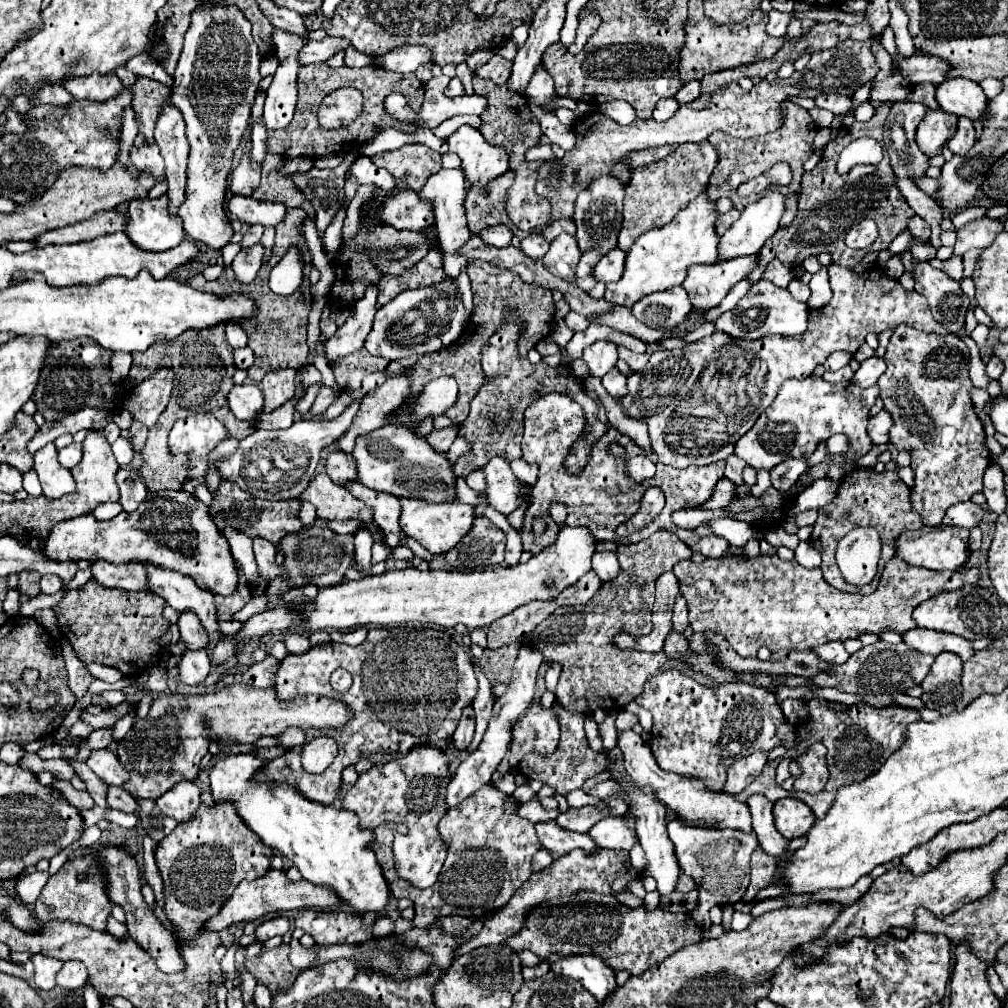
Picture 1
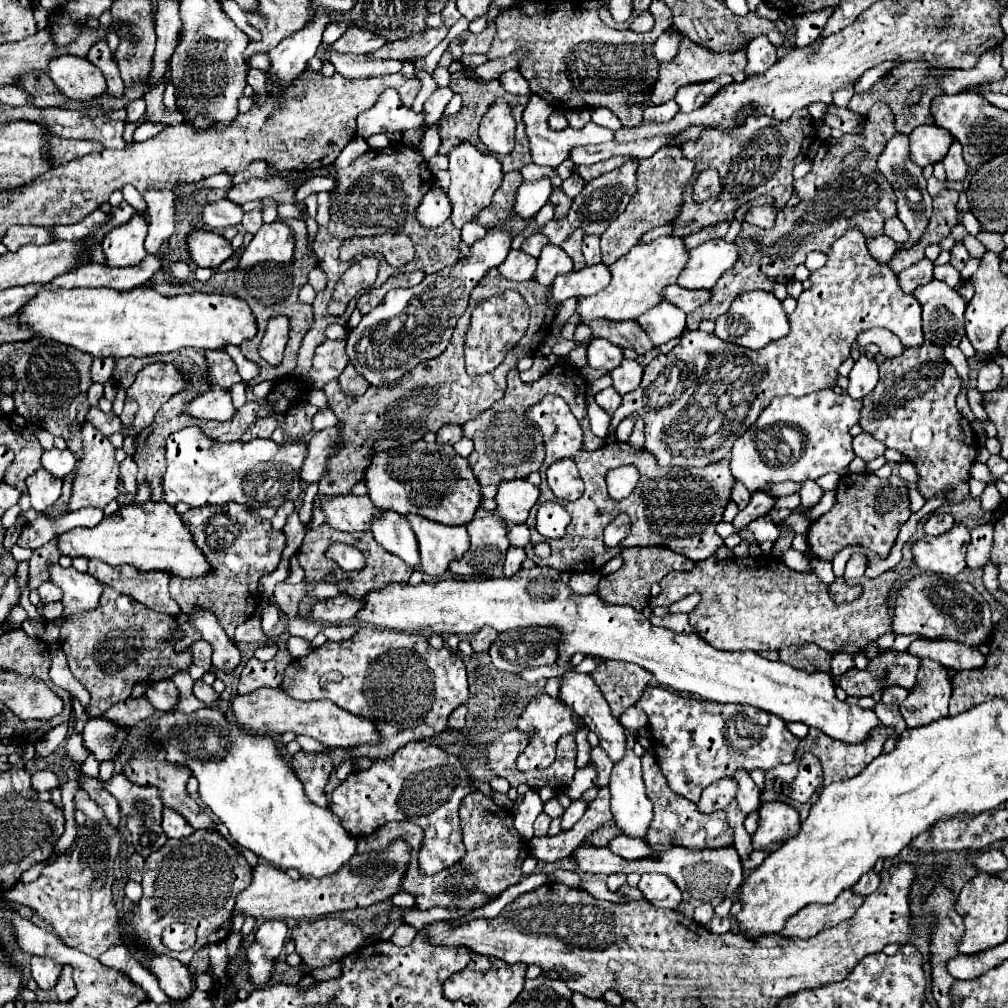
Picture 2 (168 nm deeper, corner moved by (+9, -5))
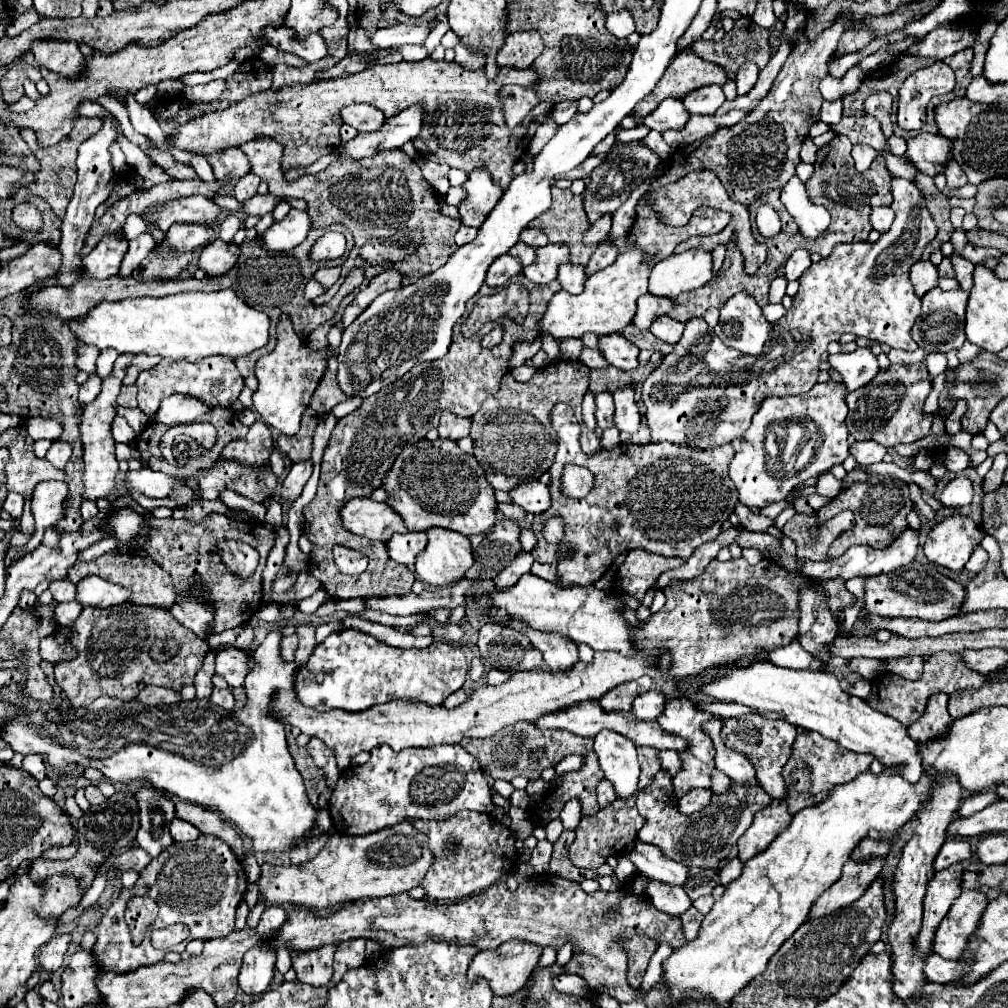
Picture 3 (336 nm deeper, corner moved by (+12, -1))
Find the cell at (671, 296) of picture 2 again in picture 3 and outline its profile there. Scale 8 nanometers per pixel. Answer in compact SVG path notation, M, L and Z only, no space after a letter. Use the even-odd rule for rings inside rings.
M643 294L637 300L637 314L633 318L633 324L641 330L647 330L653 322L653 318L667 314L675 306L673 298L667 296L655 296L655 294Z

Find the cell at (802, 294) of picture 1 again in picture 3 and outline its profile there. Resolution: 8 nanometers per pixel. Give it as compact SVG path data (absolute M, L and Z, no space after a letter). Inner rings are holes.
M767 304L767 306L763 308L763 314L765 314L765 318L767 318L771 324L775 324L775 322L785 314L785 308L783 308L783 304Z

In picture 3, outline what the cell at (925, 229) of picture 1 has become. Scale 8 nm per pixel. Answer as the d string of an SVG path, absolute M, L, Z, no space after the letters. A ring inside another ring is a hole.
M877 208L871 214L871 224L877 232L887 232L893 222L893 210L891 208Z

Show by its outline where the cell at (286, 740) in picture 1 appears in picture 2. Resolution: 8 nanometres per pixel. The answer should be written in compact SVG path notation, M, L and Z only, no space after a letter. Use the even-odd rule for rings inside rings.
M300 736L298 740L300 740L300 746L302 746L302 750L304 750L304 752L312 752L312 754L314 754L314 752L318 752L318 754L320 754L320 752L324 752L324 750L326 750L326 746L324 746L322 742L316 742L314 738Z

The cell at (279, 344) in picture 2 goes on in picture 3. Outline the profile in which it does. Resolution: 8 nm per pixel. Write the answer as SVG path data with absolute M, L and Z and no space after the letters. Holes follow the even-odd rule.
M281 314L277 324L275 350L267 356L261 356L255 368L255 376L259 378L259 388L257 392L253 392L253 406L259 418L287 436L297 434L301 414L309 406L309 400L327 368L327 362L325 362L327 356L329 356L329 348L321 352L311 352L307 346L303 346L297 334L293 332L291 320L285 314Z

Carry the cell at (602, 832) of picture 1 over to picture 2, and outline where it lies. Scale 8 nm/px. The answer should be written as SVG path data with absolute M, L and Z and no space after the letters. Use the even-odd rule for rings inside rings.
M616 836L610 846L614 854L626 858L626 860L642 860L642 858L656 858L656 850L650 848L650 844L642 838L628 838L628 836Z

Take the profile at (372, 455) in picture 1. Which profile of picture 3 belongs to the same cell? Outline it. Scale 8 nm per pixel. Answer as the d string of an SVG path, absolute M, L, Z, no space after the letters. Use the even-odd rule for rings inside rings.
M423 438L407 446L385 474L381 488L387 492L387 504L403 518L407 530L413 532L441 526L473 536L489 532L495 522L497 502L493 498L493 488L485 480L485 472L473 454L461 452L453 440Z

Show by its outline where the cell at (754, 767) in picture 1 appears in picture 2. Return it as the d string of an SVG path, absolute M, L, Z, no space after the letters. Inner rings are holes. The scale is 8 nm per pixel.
M722 778L720 782L704 788L700 802L696 804L702 814L710 814L726 808L736 798L736 782L732 778Z

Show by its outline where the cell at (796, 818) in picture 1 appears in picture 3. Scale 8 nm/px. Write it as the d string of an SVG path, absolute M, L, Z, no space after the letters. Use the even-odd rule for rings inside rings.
M773 798L769 806L759 810L753 818L751 828L741 836L739 856L743 862L761 854L791 822L791 814L787 812L787 802Z

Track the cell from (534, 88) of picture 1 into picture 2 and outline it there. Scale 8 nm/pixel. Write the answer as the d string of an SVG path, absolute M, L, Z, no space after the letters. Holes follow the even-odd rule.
M532 94L526 110L524 110L524 124L526 124L526 134L528 134L528 140L530 140L530 154L532 154L532 162L538 164L538 166L558 166L560 162L564 162L570 154L570 150L574 146L585 146L589 144L599 144L614 140L615 133L607 128L600 127L589 122L584 128L575 130L570 127L562 130L562 132L552 132L548 128L548 116L552 114L552 106L540 98L538 94Z

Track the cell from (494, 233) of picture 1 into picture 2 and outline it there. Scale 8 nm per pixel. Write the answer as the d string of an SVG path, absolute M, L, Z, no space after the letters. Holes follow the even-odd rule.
M474 222L464 224L464 228L460 230L460 238L462 238L462 242L468 244L468 246L470 246L472 242L476 242L478 238L484 238L484 234L486 234L486 228L480 226L480 224L474 224Z

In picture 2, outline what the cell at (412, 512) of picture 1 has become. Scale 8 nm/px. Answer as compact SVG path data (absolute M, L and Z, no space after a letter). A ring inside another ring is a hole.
M416 514L408 520L420 544L420 568L428 576L442 576L450 562L460 560L470 546L466 526L444 526Z

